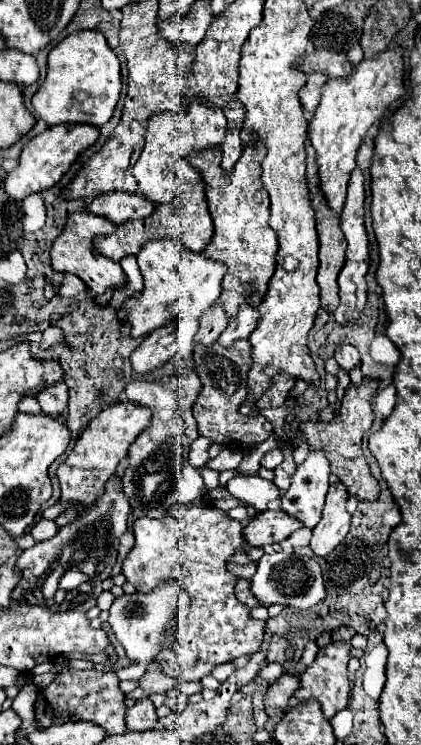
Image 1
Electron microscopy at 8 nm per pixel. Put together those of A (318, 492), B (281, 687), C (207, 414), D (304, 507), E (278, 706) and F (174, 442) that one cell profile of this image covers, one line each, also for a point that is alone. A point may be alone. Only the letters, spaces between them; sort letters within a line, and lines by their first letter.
A D
B E
C
F

